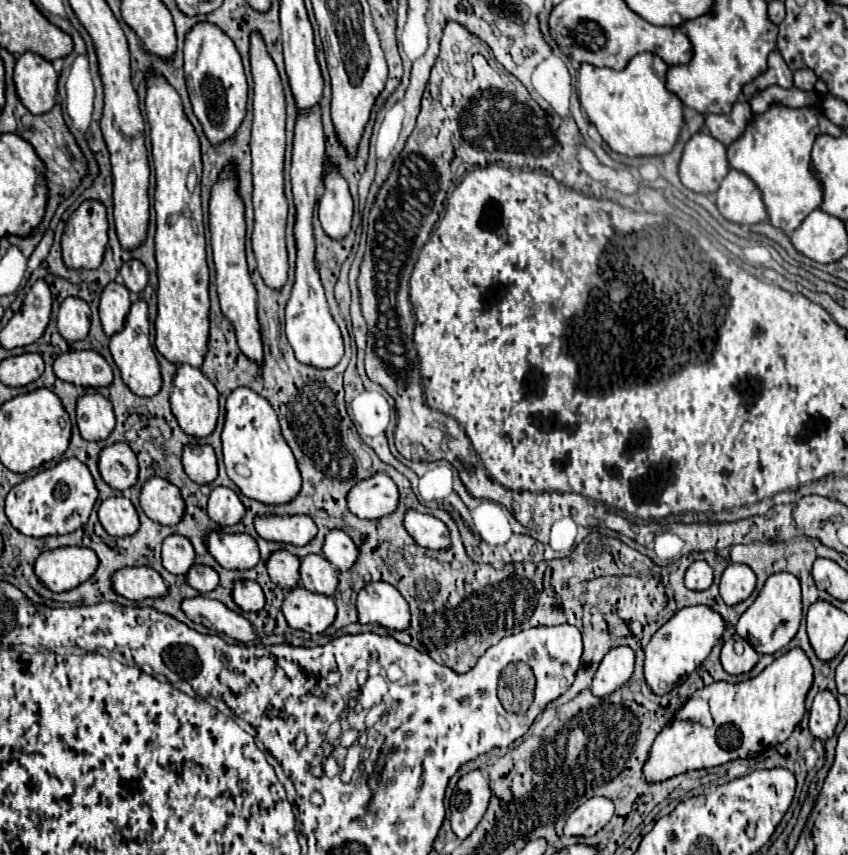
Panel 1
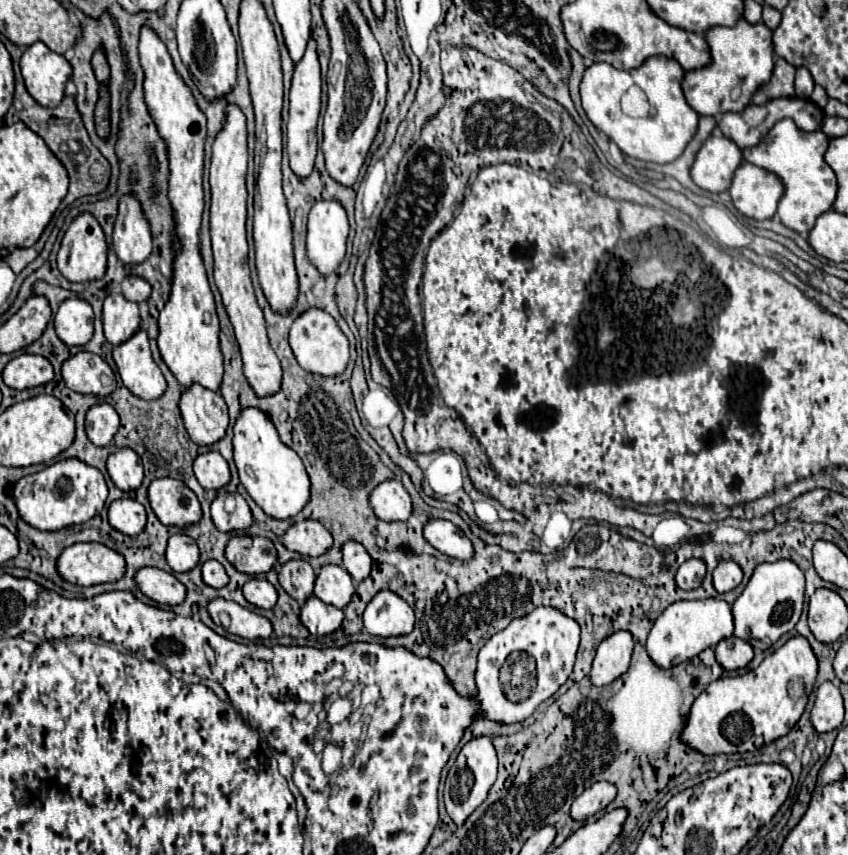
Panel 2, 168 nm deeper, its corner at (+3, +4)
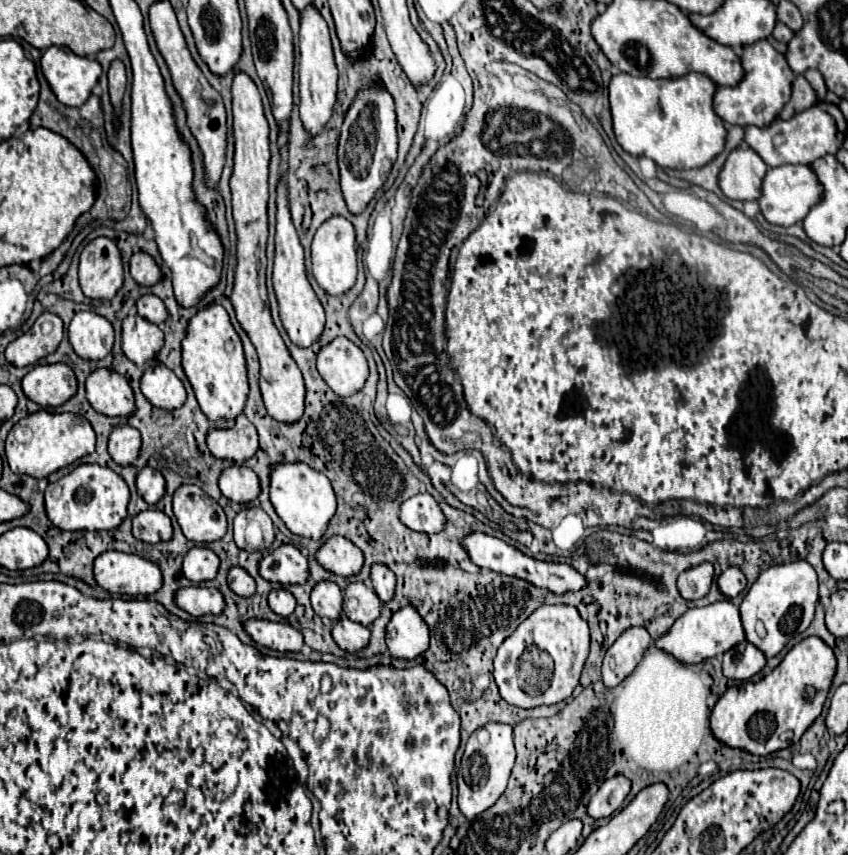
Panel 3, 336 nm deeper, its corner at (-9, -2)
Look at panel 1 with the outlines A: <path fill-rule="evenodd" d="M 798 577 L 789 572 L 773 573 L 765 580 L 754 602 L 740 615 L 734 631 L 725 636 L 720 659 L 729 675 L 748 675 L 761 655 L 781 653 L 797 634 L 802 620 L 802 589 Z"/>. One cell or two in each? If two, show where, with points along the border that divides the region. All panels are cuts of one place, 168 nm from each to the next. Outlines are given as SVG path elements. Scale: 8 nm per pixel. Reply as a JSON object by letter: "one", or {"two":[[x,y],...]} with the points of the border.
{"A":{"two":[[733,632],[747,640],[759,656]]}}

